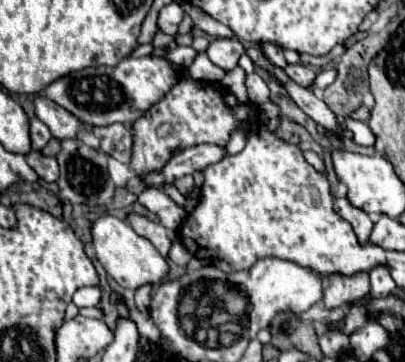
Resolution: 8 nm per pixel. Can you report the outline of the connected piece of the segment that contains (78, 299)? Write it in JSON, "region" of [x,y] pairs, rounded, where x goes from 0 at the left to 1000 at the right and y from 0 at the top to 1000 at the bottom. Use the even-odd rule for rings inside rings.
{"region":[[[200,793],[185,815],[180,815],[180,837],[190,848],[235,848],[249,826],[249,804],[244,793]]]}

